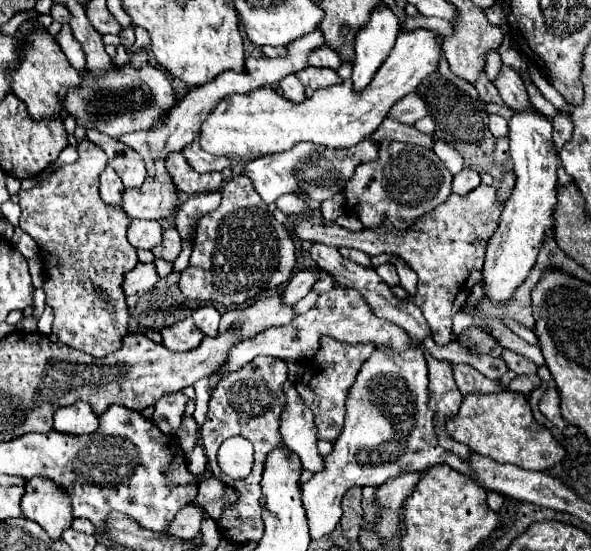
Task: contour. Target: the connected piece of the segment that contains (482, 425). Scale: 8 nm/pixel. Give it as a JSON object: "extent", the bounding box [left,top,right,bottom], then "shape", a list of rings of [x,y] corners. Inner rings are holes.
{"extent":[448,390,566,470],"shape":[[[502,390],[498,394],[468,394],[460,406],[456,418],[448,420],[448,434],[470,450],[488,456],[500,464],[514,464],[526,470],[548,470],[566,458],[566,448],[554,438],[554,434],[540,422],[536,422],[532,408],[524,394]]]}

